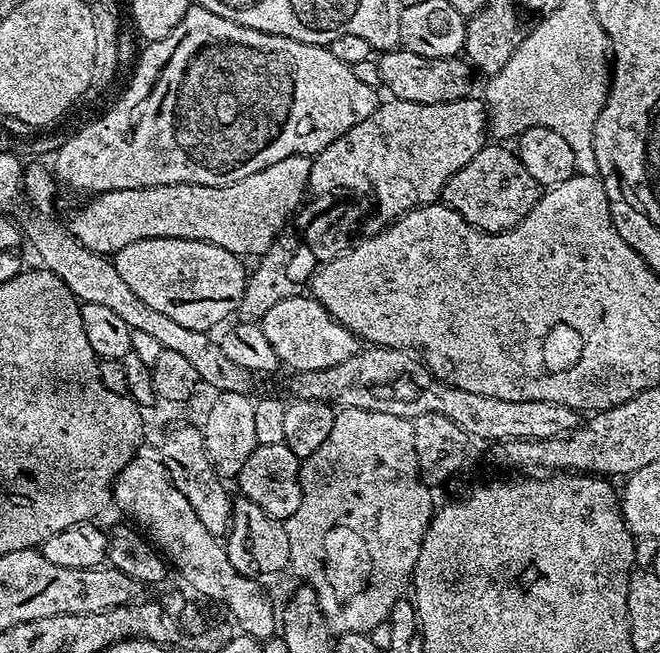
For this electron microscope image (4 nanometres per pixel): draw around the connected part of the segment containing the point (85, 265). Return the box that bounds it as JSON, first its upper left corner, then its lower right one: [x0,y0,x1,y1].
[22,215,257,396]

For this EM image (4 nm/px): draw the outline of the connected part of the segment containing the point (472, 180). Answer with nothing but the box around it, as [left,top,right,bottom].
[443,142,542,232]

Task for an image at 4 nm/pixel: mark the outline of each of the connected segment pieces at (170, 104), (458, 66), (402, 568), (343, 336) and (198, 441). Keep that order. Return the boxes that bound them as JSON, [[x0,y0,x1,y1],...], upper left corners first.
[[54,6,378,194],[376,46,474,104],[284,408,434,630],[258,294,362,372],[162,426,233,536]]

